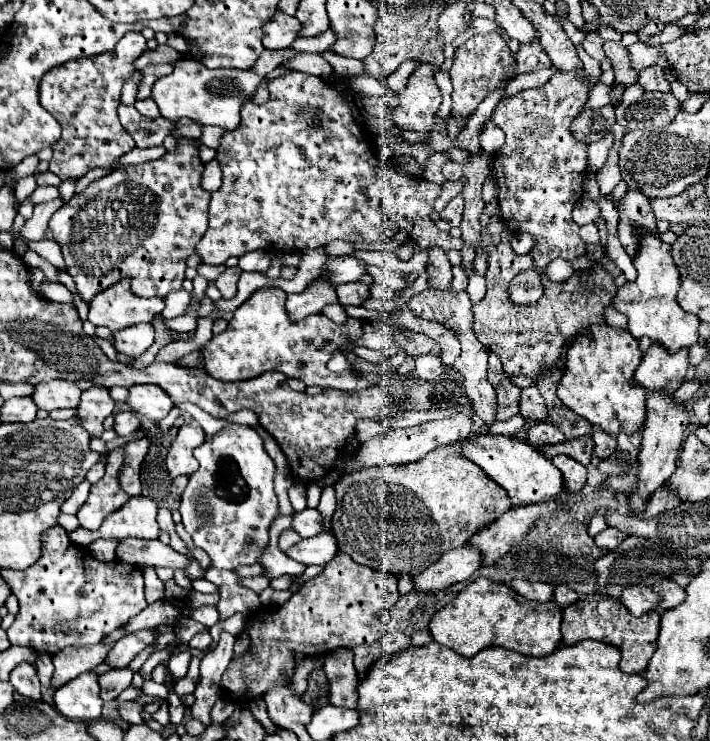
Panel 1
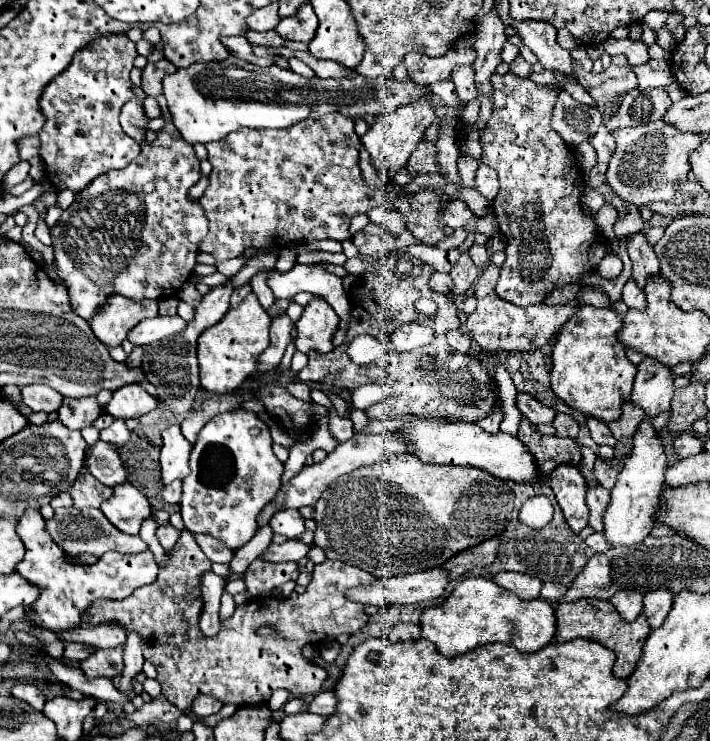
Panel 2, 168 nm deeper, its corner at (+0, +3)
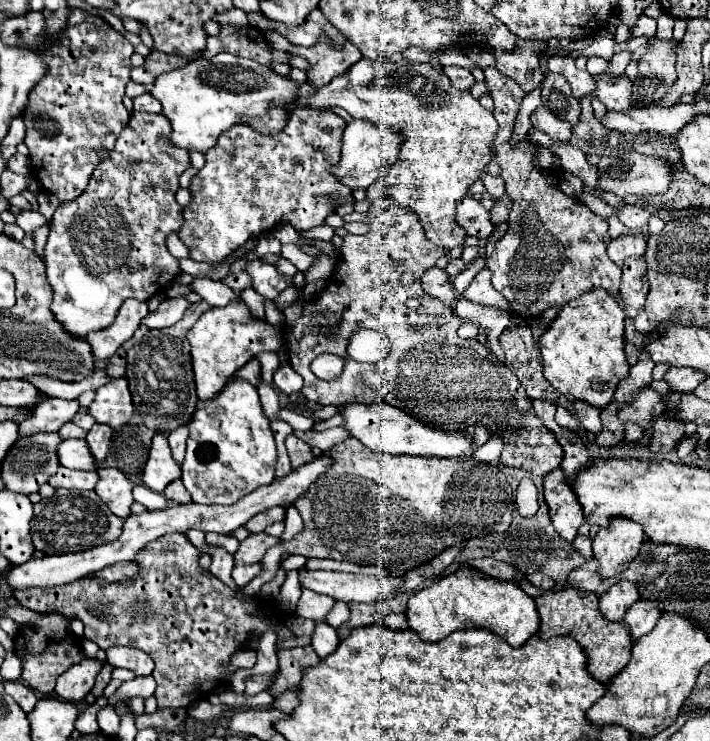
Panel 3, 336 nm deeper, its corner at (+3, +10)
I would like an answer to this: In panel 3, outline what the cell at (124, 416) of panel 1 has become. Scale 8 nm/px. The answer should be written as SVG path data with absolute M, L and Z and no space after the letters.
M94 425L90 429L90 433L86 435L86 443L88 443L88 449L92 453L92 457L96 459L96 467L100 467L100 463L106 459L106 453L108 453L108 443L110 443L110 437L112 437L112 429L106 427L106 425Z

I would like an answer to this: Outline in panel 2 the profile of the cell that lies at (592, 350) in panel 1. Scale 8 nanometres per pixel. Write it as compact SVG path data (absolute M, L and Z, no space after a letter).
M583 304L555 340L551 370L551 388L555 396L585 416L605 424L621 416L621 406L625 404L623 390L631 390L637 370L625 356L625 344L617 340L621 320L613 312L615 310L599 310Z

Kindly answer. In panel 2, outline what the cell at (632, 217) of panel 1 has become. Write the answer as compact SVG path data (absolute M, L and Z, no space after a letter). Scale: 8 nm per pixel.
M645 232L631 234L627 238L627 254L633 262L633 278L643 288L651 274L659 274L659 260L653 246L647 242Z

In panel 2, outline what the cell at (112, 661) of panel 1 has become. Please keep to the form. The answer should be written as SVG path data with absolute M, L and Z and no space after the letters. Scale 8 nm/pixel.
M125 646L97 650L87 660L81 662L81 670L89 678L95 678L95 676L105 676L105 678L119 676L123 672L123 648Z

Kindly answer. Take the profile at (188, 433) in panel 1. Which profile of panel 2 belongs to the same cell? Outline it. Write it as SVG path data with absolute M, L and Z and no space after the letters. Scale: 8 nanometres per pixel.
M169 426L163 430L163 448L161 448L161 476L163 484L169 484L173 480L183 480L189 476L189 456L191 456L193 444L183 436L181 426Z

